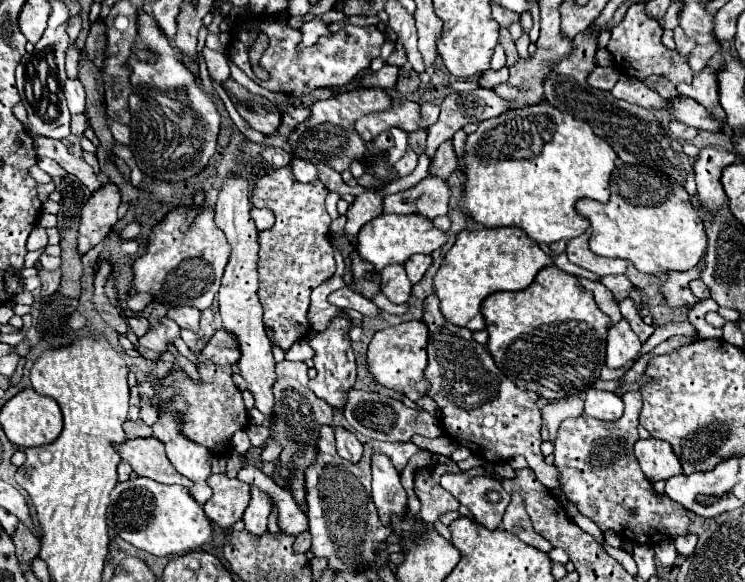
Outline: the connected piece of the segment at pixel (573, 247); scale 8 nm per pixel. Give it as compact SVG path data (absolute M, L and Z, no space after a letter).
M586 232L582 236L576 236L566 242L566 256L570 262L574 262L590 272L606 272L606 274L624 274L626 272L626 260L596 256L588 248L588 234Z

